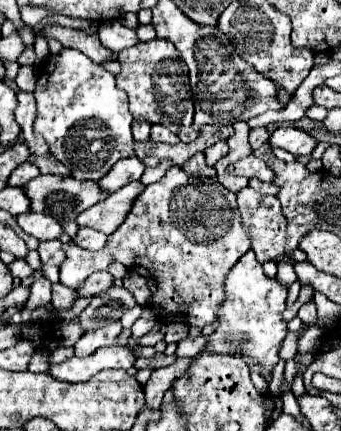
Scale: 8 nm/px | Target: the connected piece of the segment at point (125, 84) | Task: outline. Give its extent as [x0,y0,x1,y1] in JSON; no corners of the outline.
[116,39,194,133]

